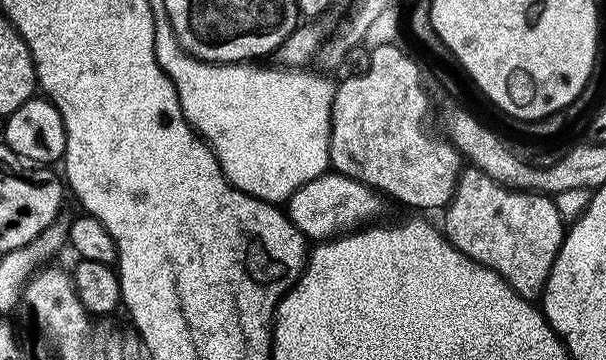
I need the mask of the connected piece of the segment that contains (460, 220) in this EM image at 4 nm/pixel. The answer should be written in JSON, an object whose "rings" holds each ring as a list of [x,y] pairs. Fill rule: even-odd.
{"rings":[[[473,168],[463,169],[450,203],[444,207],[446,219],[440,222],[446,239],[464,256],[478,262],[484,268],[496,272],[521,298],[537,299],[546,287],[552,264],[562,246],[564,221],[553,197],[535,194],[528,190],[510,190],[484,172]]]}

